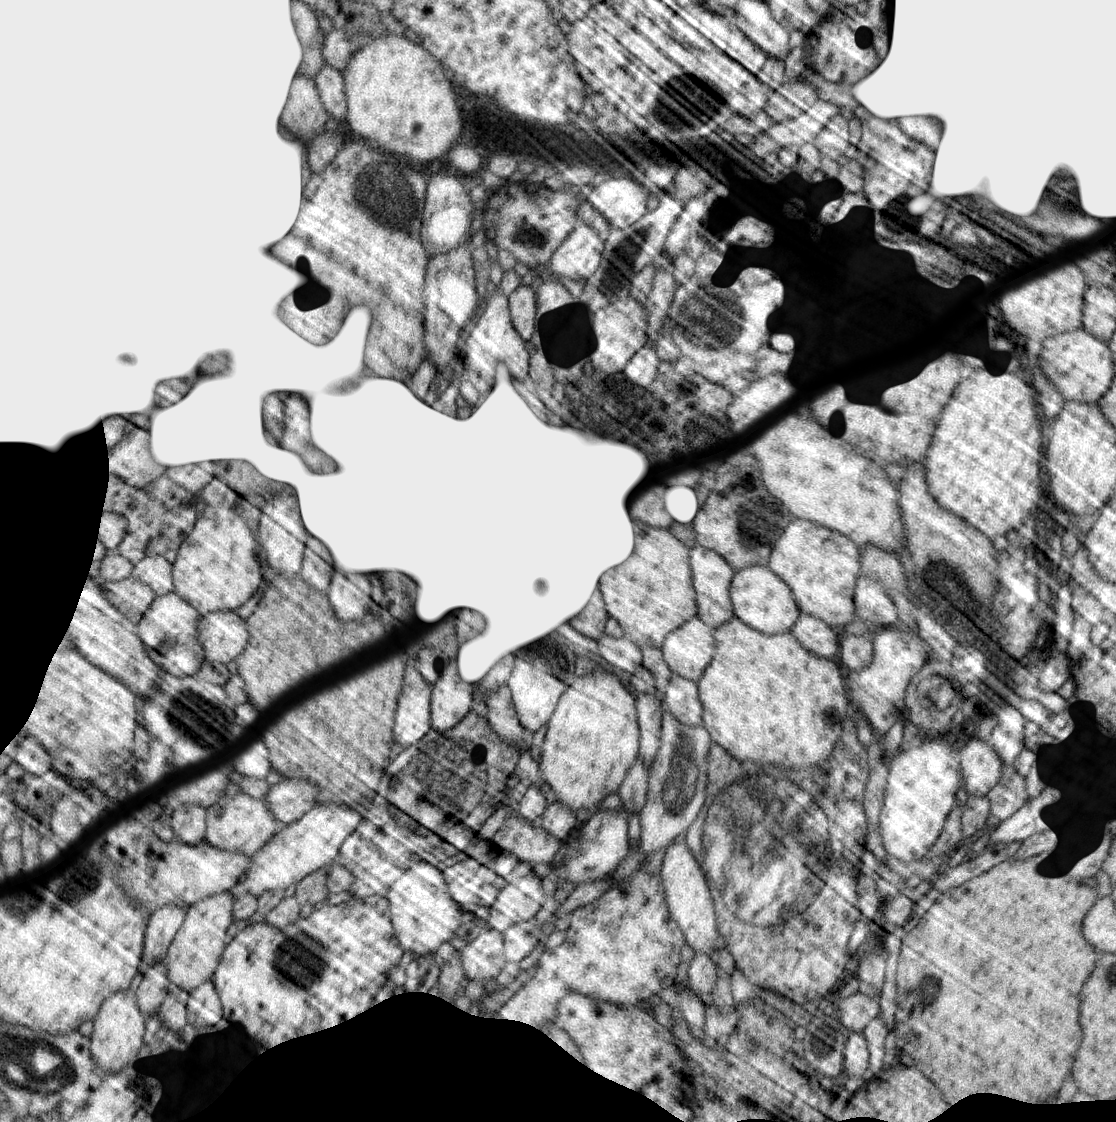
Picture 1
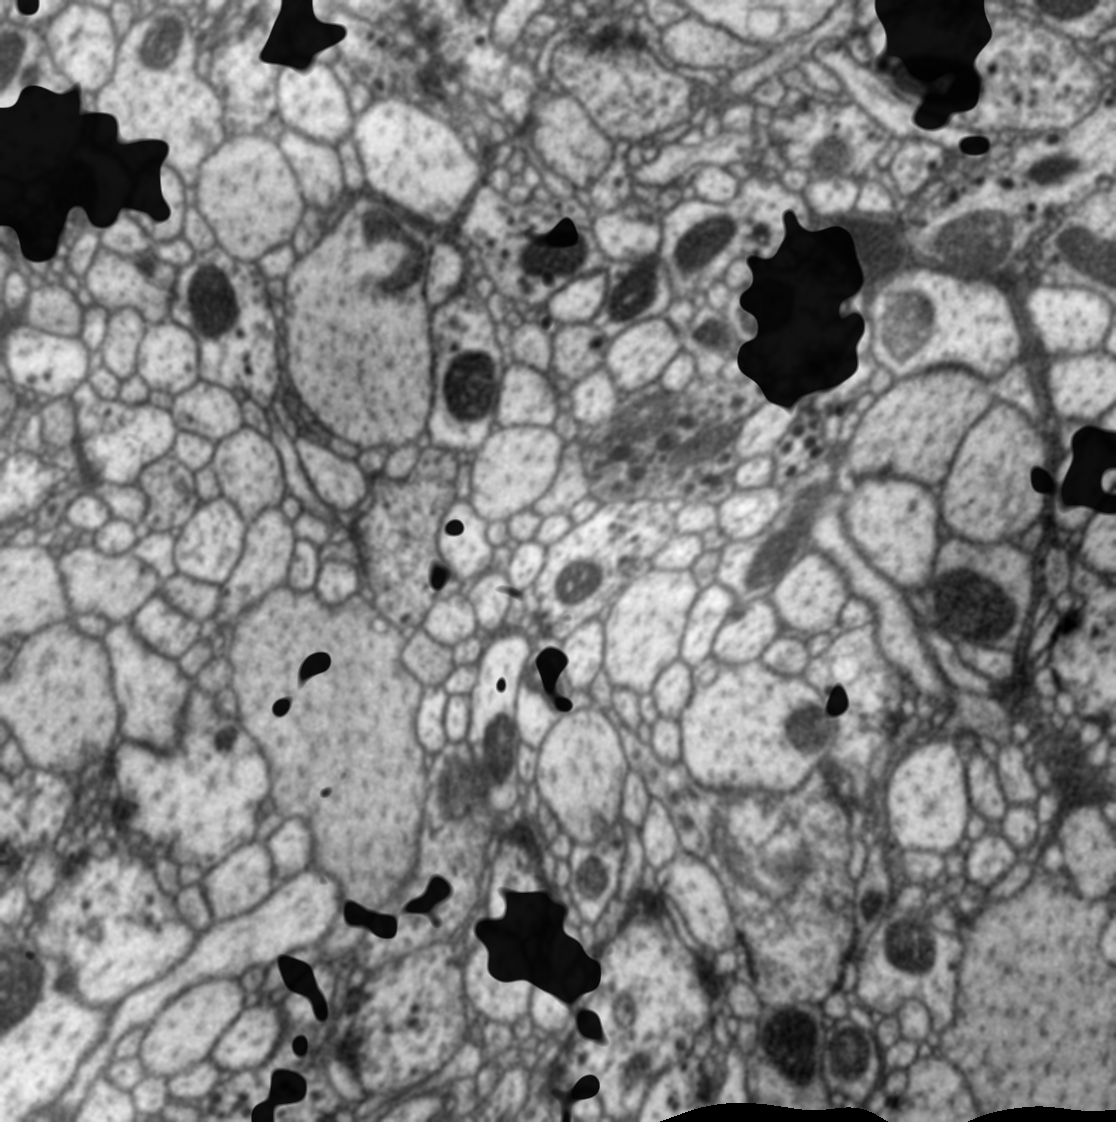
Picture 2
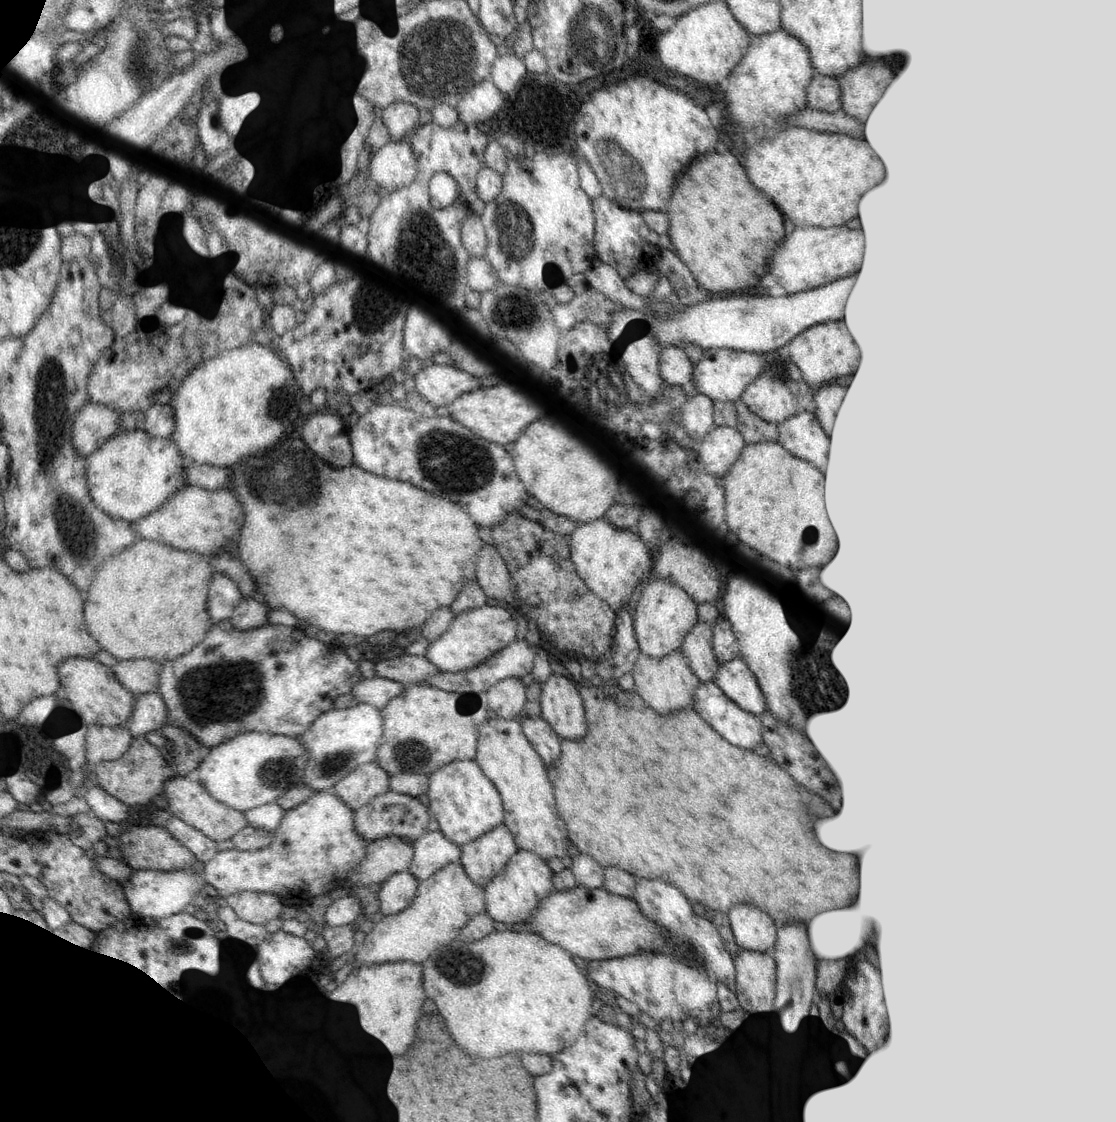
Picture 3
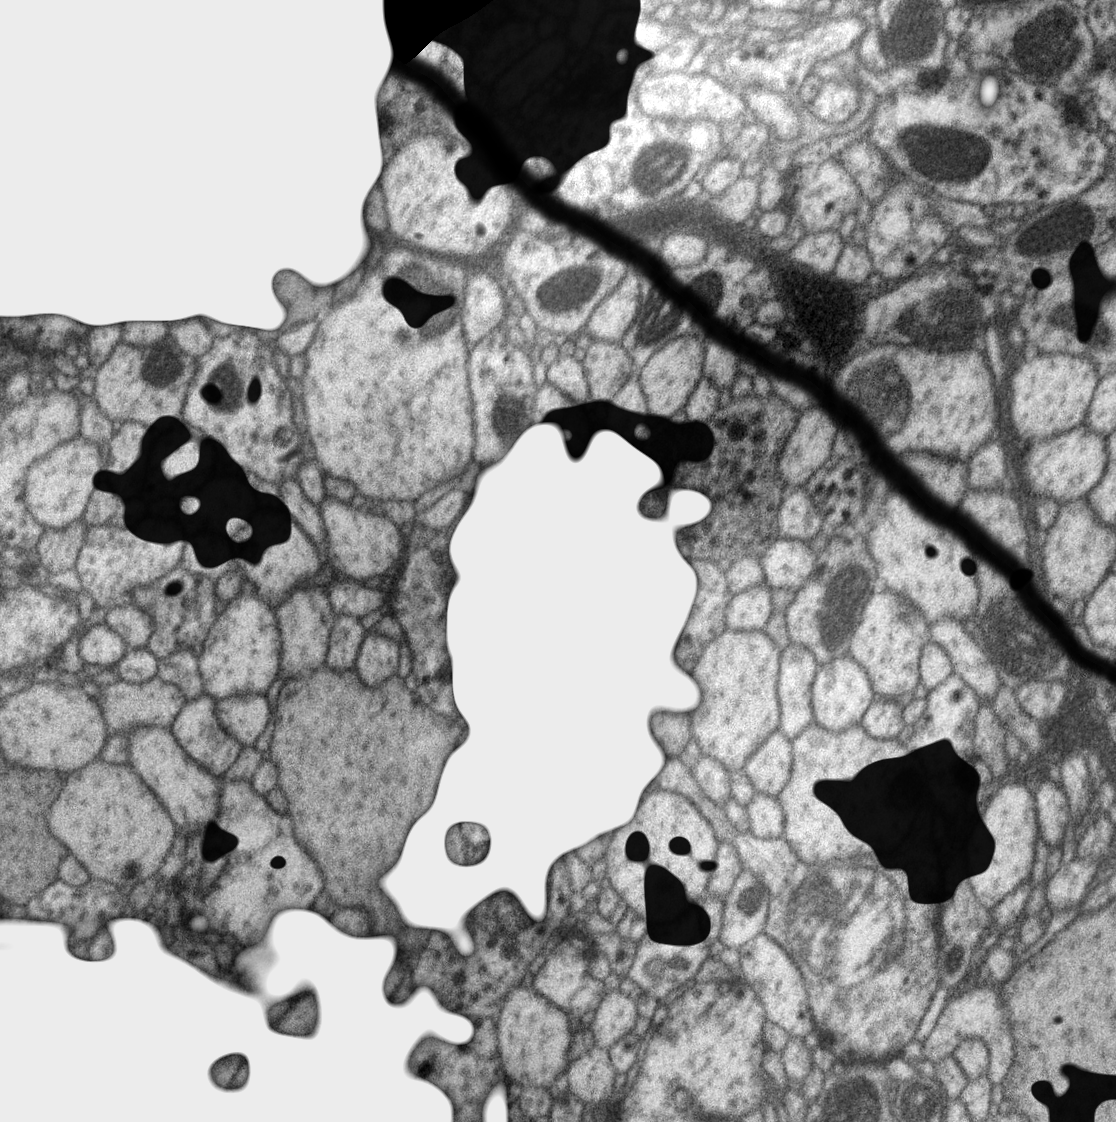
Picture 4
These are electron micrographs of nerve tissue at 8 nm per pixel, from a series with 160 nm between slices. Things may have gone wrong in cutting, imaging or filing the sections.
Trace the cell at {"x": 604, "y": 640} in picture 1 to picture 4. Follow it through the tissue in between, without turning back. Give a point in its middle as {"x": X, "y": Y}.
{"x": 714, "y": 780}

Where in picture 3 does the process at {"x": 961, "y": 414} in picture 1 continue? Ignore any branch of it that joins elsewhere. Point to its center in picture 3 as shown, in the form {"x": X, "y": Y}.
{"x": 825, "y": 179}

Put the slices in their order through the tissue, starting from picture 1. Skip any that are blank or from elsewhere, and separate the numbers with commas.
1, 4, 2, 3

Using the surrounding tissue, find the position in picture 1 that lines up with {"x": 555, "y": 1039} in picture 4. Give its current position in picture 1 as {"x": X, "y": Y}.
{"x": 454, "y": 927}

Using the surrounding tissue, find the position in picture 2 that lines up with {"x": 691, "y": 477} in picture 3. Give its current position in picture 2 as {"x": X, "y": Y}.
{"x": 643, "y": 555}

